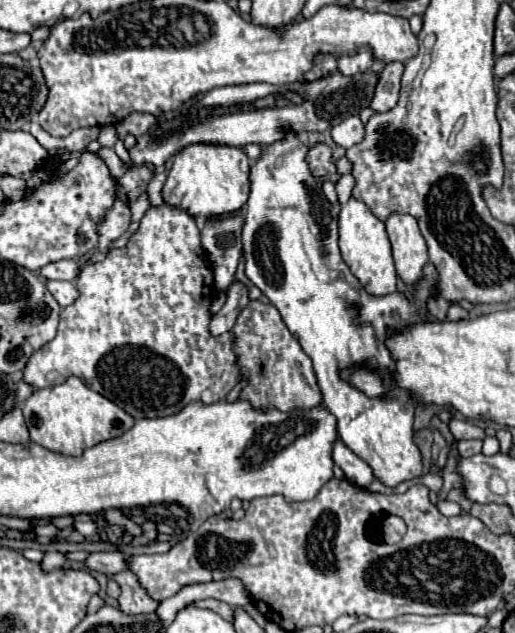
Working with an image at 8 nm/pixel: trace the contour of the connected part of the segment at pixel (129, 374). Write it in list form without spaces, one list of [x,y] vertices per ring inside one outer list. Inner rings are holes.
[[[165,203],[161,207],[149,207],[149,211],[141,219],[139,231],[131,237],[131,241],[123,249],[111,249],[103,261],[93,263],[93,265],[85,265],[81,269],[81,275],[77,279],[77,289],[79,289],[79,299],[61,311],[61,321],[59,321],[55,339],[45,343],[43,349],[37,349],[31,355],[31,359],[27,361],[27,365],[23,367],[23,381],[27,385],[31,385],[33,389],[59,385],[67,377],[75,375],[81,381],[85,381],[87,385],[91,385],[93,391],[109,397],[109,401],[113,401],[121,409],[125,409],[133,419],[141,419],[141,417],[167,417],[167,415],[173,415],[173,413],[181,411],[185,405],[195,403],[195,401],[201,401],[205,405],[223,401],[227,397],[227,393],[239,383],[239,369],[235,365],[235,355],[231,349],[231,333],[225,333],[221,337],[213,337],[209,333],[211,315],[207,313],[207,309],[213,301],[215,281],[213,281],[213,267],[211,267],[209,259],[205,257],[205,249],[199,241],[199,229],[197,229],[193,217],[185,217],[185,213],[177,213],[177,209],[169,209],[169,205],[165,205]]]

